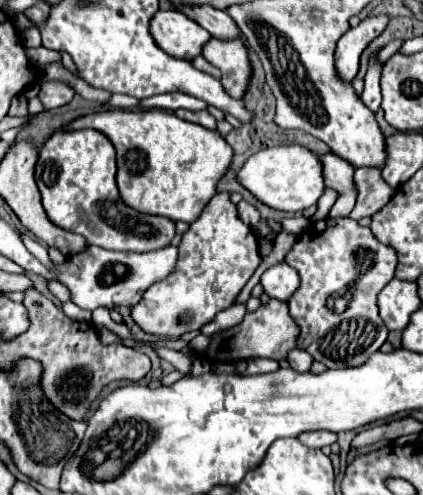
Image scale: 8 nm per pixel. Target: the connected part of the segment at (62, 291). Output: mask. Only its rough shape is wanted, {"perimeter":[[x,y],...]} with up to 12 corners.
{"perimeter":[[58,281],[48,284],[50,292],[61,302],[70,301],[68,288]]}

